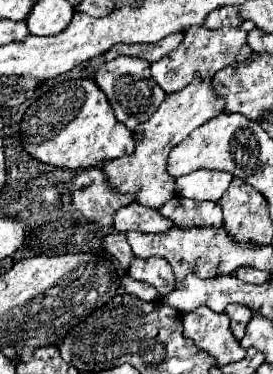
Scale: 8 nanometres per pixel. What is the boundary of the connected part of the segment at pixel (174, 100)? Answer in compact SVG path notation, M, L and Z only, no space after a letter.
M197 78L187 88L167 94L167 98L153 114L153 118L133 132L135 152L131 156L101 164L101 170L105 172L109 184L121 194L135 194L137 202L143 206L149 206L153 210L161 208L165 202L169 202L169 198L177 194L175 178L169 176L167 172L167 156L171 148L175 148L181 140L185 140L197 126L221 114L223 108L225 100L221 100L221 96L215 92L213 78Z

